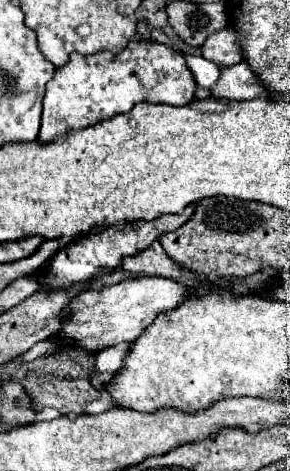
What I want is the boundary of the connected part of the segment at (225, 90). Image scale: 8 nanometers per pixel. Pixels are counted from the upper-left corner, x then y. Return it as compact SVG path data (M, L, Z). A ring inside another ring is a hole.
M242 60L232 68L222 68L220 82L210 92L222 100L254 100L264 94L264 86L256 80L256 72L248 68L248 62Z

